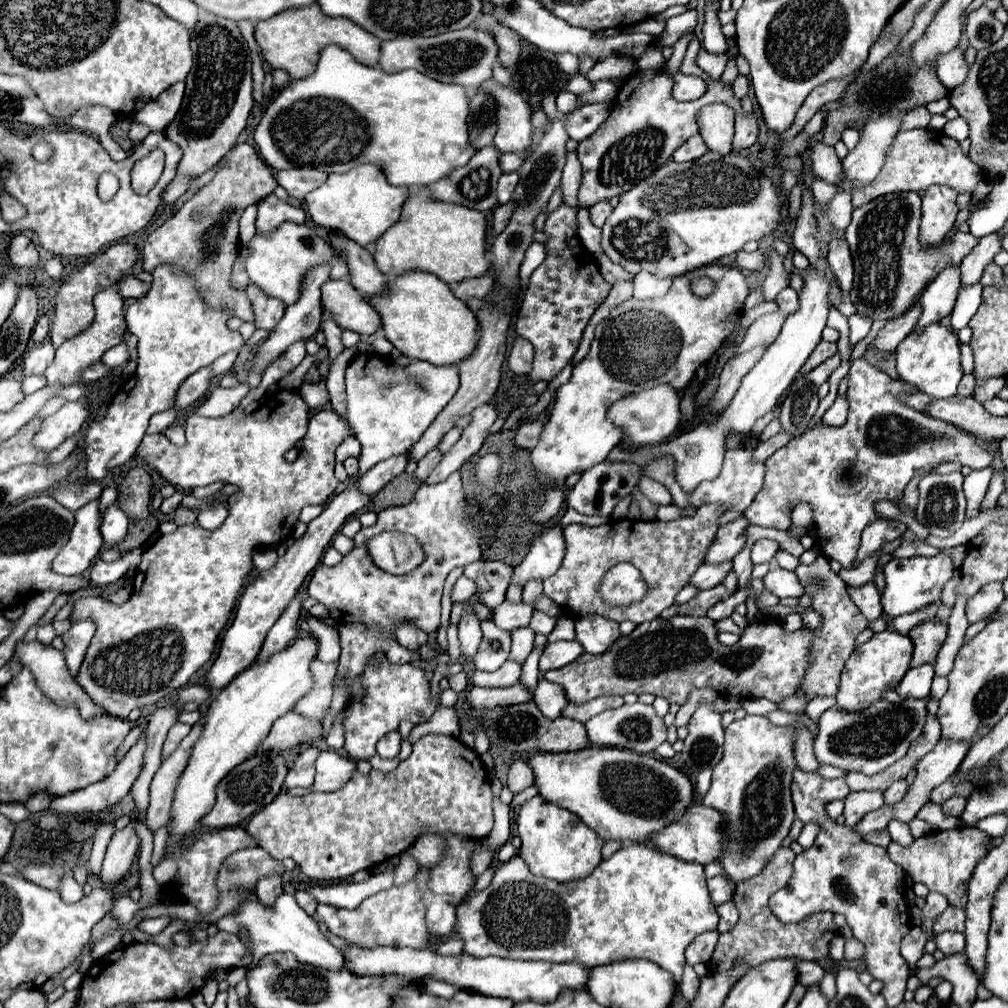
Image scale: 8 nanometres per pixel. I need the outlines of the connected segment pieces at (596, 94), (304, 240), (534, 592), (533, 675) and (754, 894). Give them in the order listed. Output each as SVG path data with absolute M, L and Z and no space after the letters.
M594 81L592 83L592 91L586 91L582 95L578 95L580 105L576 109L580 109L586 103L596 103L596 101L614 101L618 87L612 85L610 81Z
M282 223L278 229L274 229L268 235L256 233L252 245L244 245L238 251L238 259L244 261L244 269L250 277L250 283L260 287L268 297L276 297L286 305L292 305L298 299L300 281L304 273L314 265L328 263L332 257L334 257L334 249L330 247L324 235L320 237L318 229L308 225L294 225L294 223Z
M538 579L528 581L528 583L524 585L524 595L522 595L522 599L532 605L538 595L542 595L542 581L538 581Z
M534 647L532 653L528 655L526 663L524 663L524 673L522 673L520 681L524 681L524 685L528 685L528 689L536 687L536 681L538 681L538 675L540 675L540 671L538 671L538 659L540 659L542 651L544 651L544 647Z
M782 847L776 851L772 861L764 867L764 871L756 877L744 879L736 883L736 895L734 905L740 911L740 919L736 927L724 935L720 935L718 945L714 949L714 955L710 959L710 967L718 973L724 973L736 965L756 967L770 959L780 957L800 957L806 961L820 961L828 957L828 945L838 935L838 927L834 923L832 913L814 913L812 917L800 921L800 923L782 923L778 921L768 907L768 899L772 893L776 893L780 887L788 883L788 877L792 875L792 863L796 859L796 853L790 847Z

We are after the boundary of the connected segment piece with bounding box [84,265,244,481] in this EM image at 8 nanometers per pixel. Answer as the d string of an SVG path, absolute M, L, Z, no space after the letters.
M158 267L152 273L154 281L150 293L144 299L134 301L126 311L128 331L138 337L138 369L132 377L122 383L116 391L108 413L102 421L90 421L84 443L86 443L86 481L100 481L110 469L126 463L136 447L140 445L148 421L154 413L162 413L174 407L176 389L186 377L198 369L212 365L220 355L238 351L244 339L238 331L230 331L226 321L230 313L222 309L210 309L196 293L192 279L172 267Z

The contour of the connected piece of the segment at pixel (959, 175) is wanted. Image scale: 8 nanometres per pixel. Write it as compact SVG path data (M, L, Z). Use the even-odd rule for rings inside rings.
M934 129L900 131L892 147L888 149L882 173L870 185L854 193L854 209L886 193L924 191L928 189L928 185L934 185L934 183L948 185L958 193L964 193L964 191L972 193L980 179L982 179L982 169L968 157L968 153L960 149L958 141L946 137L942 131L934 131Z

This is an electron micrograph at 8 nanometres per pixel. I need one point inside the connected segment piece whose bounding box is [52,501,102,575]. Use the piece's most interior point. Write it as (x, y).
(85, 543)

